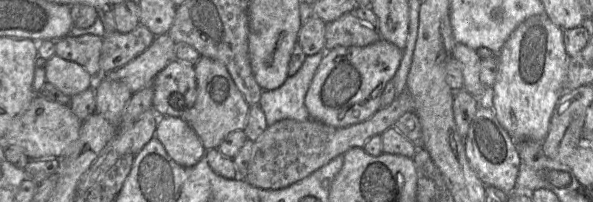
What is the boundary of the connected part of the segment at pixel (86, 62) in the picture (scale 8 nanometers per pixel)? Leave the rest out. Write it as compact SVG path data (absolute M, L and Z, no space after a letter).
M86 34L77 37L65 36L55 41L55 55L81 65L92 77L102 76L99 59L103 38Z

